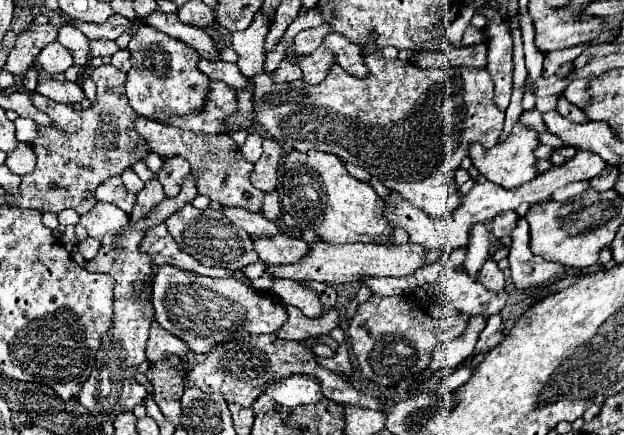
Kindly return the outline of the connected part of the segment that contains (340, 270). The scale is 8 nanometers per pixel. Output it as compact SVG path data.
M316 242L310 246L308 256L300 258L300 262L292 262L288 266L272 266L266 264L266 270L274 278L290 278L298 282L316 280L324 284L344 284L356 282L362 276L408 276L424 266L426 250L416 244L404 246L382 246L382 244L326 244Z

